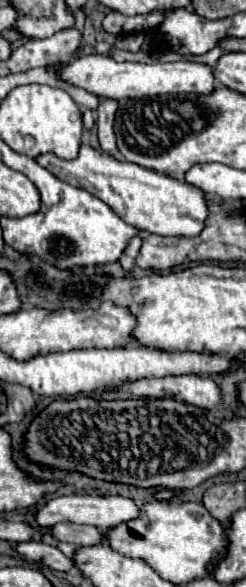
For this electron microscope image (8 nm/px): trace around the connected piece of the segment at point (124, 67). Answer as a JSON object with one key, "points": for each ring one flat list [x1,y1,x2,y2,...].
{"points":[[88,55,80,57,74,63,64,65,60,77,66,83,84,87,86,91,98,97,110,97,120,101,122,97,140,99,150,95,164,95,164,93,214,93,214,69,206,63,196,61,176,61,176,63,118,63,112,57,104,55]]}

